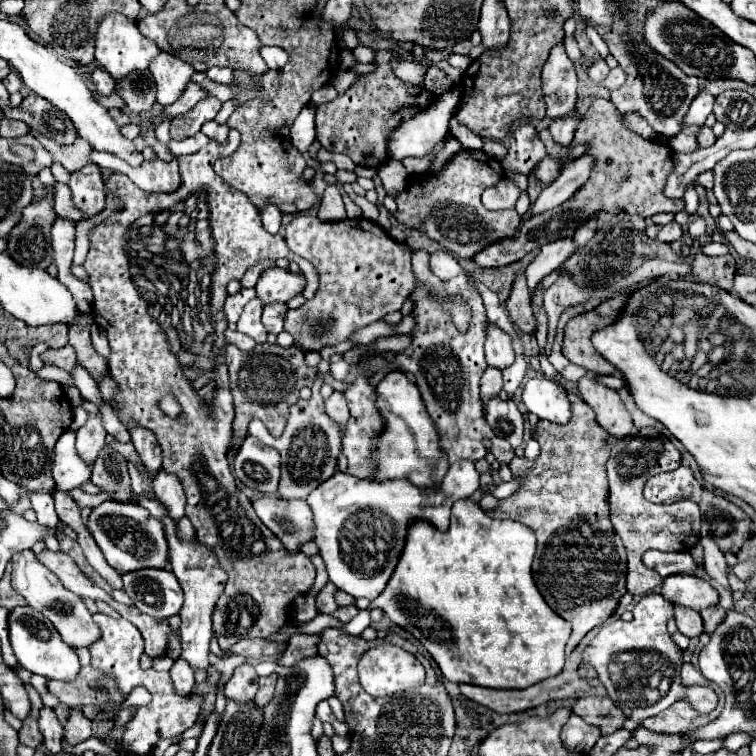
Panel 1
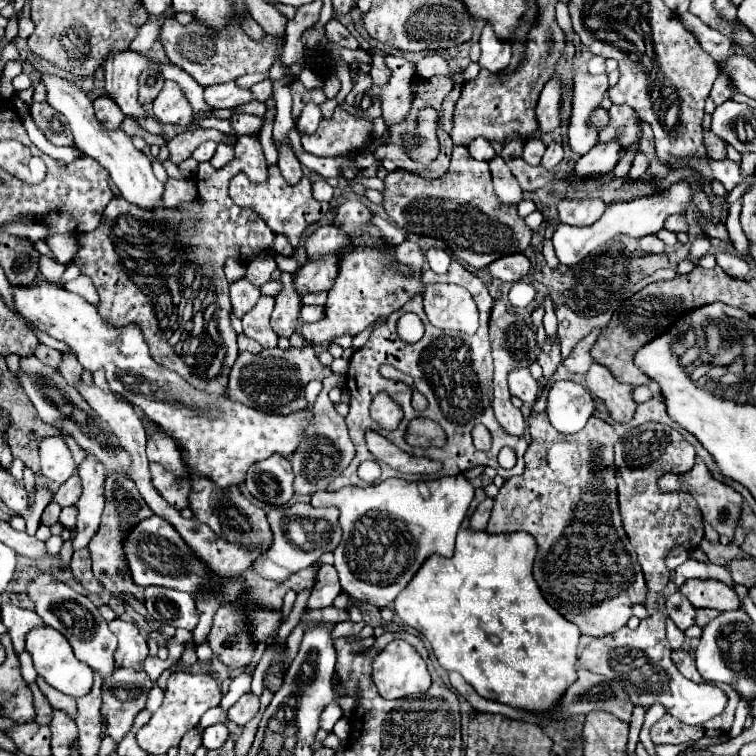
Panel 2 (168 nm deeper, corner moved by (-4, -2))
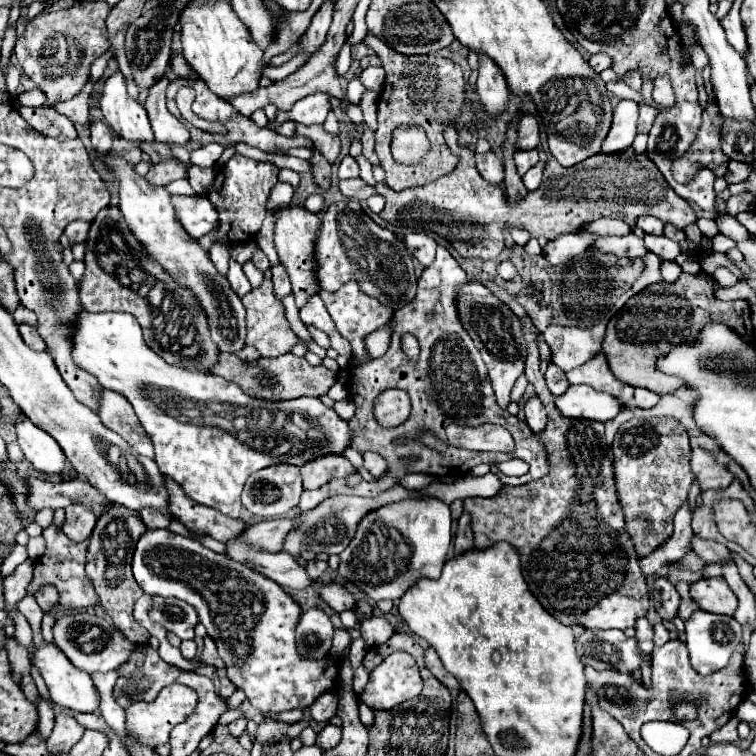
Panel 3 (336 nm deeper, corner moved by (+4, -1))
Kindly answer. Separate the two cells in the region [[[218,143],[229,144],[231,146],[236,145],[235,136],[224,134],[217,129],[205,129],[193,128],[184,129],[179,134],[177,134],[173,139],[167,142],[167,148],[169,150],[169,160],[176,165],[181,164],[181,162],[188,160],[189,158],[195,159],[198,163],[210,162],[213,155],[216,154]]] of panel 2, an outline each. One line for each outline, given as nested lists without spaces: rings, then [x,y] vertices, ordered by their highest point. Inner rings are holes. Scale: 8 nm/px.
[[[193,128],[184,129],[167,142],[169,160],[176,165],[192,158],[193,151],[205,141],[236,145],[235,136],[224,134],[217,129]]]
[[[205,141],[201,145],[197,146],[193,151],[192,158],[198,163],[210,162],[213,155],[216,154],[218,143],[215,141]]]

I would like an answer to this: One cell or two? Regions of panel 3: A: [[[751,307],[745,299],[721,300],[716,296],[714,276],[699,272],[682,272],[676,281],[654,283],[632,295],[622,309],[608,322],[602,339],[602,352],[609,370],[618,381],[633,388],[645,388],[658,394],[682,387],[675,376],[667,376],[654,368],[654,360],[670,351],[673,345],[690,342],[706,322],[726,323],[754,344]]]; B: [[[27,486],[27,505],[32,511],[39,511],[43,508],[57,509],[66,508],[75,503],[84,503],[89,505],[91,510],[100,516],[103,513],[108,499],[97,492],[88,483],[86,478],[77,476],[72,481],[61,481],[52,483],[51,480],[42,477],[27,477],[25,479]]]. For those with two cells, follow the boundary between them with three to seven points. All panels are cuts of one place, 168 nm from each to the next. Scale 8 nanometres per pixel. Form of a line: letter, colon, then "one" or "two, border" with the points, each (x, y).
A: one
B: one

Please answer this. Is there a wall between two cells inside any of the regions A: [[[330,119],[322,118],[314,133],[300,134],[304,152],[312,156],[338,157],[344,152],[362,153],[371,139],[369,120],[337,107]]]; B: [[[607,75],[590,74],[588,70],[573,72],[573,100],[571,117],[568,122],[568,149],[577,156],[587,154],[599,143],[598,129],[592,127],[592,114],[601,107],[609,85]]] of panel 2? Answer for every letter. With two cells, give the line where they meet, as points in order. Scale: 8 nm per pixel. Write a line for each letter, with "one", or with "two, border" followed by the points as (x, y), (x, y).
A: one
B: one

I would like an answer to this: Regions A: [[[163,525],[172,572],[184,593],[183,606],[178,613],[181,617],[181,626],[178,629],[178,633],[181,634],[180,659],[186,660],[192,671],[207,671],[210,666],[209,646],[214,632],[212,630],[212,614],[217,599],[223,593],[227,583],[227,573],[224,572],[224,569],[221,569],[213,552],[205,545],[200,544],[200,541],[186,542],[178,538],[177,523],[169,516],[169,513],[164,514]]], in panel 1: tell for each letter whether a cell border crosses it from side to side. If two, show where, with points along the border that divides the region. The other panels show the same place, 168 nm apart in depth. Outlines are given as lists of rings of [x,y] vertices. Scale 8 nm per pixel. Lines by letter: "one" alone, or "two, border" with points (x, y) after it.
A: one

